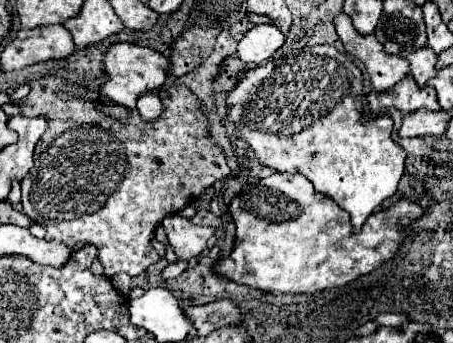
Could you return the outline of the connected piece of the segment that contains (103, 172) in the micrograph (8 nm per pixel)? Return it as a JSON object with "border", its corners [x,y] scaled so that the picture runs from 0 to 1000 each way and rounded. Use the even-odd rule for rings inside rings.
{"border":[[[97,224],[66,242],[71,265],[40,303],[44,335],[53,341],[93,338],[106,353],[106,376],[88,399],[75,434],[75,487],[49,522],[49,603],[53,621],[102,668],[102,703],[137,703],[155,720],[177,708],[199,708],[216,726],[221,761],[238,808],[274,790],[287,808],[309,802],[349,761],[349,738],[336,720],[344,668],[358,638],[375,621],[397,621],[411,592],[428,586],[437,563],[455,545],[490,528],[508,487],[490,434],[464,405],[464,359],[437,294],[437,283],[411,248],[380,248],[353,265],[353,294],[362,300],[362,329],[340,359],[309,347],[305,324],[216,306],[181,277],[194,271],[185,254],[150,248],[124,224]],[[150,265],[163,289],[132,294],[119,271]]]}

